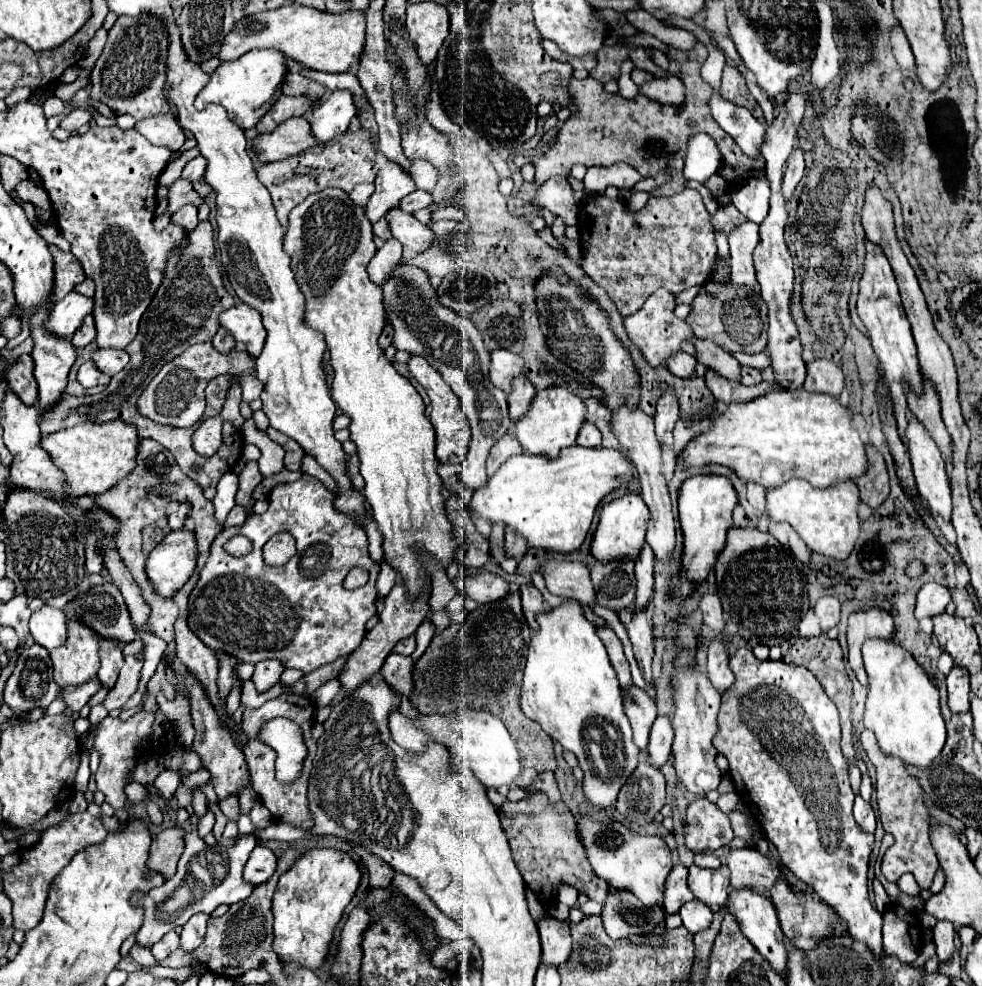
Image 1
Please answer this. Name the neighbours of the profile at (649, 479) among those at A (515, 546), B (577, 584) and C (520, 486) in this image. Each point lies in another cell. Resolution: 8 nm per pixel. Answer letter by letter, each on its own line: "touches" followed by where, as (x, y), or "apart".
A: apart
B: apart
C: touches (632, 463)

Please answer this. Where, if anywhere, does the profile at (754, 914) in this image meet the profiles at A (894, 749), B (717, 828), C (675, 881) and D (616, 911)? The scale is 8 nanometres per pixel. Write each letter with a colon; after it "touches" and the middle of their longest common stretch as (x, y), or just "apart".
A: apart
B: apart
C: apart
D: apart

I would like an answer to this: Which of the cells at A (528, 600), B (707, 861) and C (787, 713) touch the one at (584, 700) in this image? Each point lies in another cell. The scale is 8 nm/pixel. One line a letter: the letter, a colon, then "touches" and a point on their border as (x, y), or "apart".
A: touches (537, 615)
B: apart
C: apart

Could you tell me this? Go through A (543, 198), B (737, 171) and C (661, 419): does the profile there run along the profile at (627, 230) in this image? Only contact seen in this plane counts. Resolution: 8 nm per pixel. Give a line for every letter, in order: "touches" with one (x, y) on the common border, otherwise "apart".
A: touches (578, 215)
B: touches (669, 195)
C: apart

